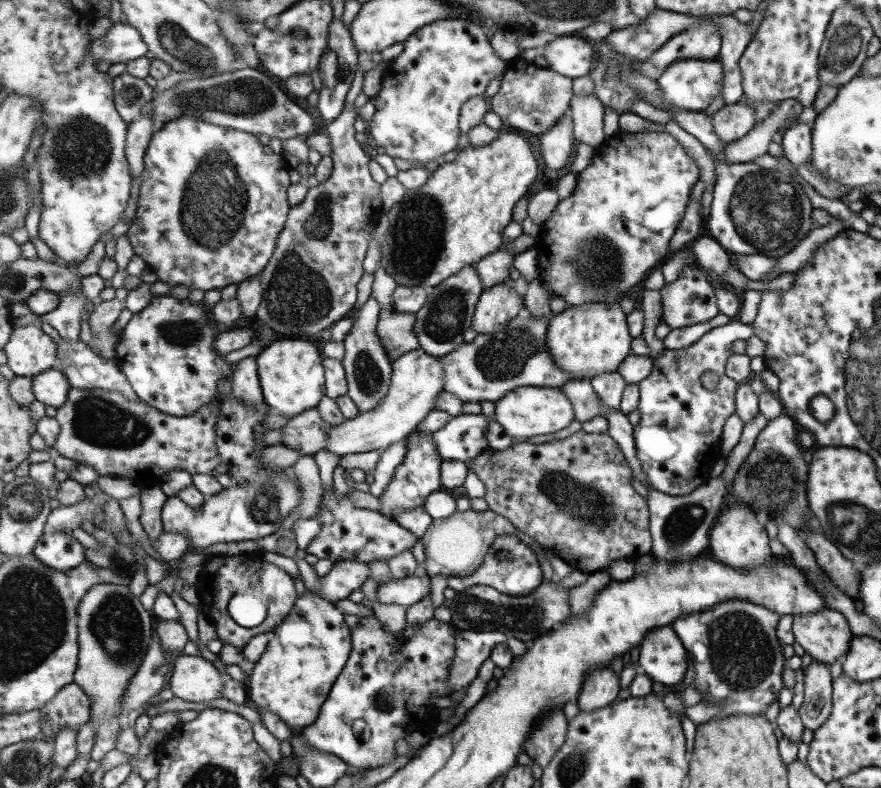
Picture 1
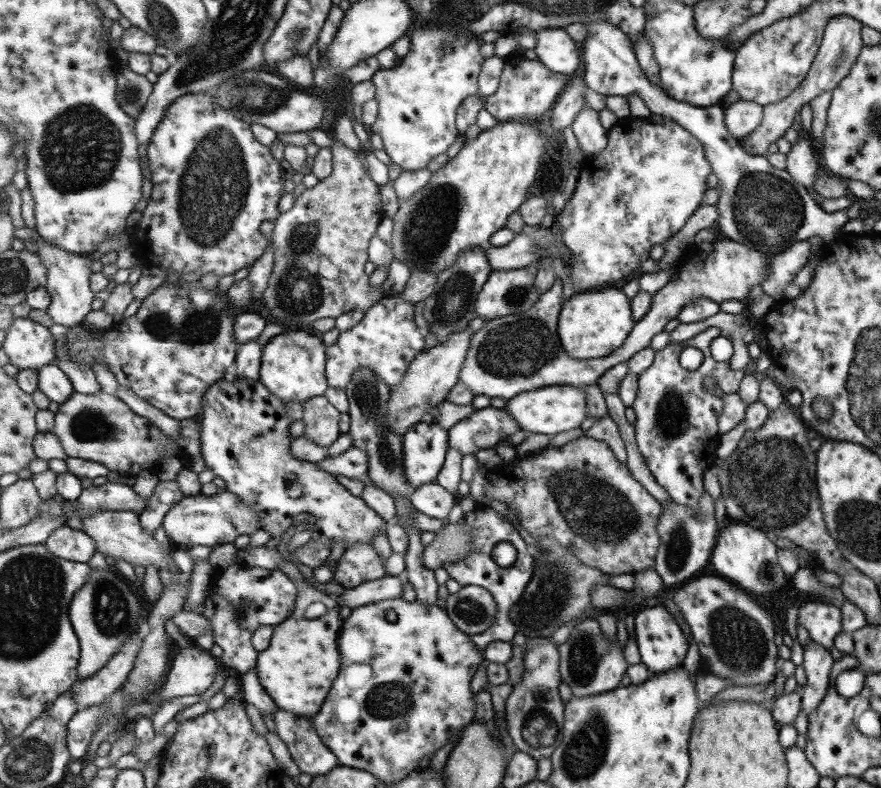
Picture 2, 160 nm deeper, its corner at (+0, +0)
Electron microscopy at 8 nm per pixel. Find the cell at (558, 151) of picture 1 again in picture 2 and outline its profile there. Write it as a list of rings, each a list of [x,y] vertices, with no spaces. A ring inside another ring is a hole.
[[[575,74],[570,80],[570,86],[557,102],[551,116],[553,128],[560,133],[563,128],[572,126],[578,114],[584,109],[586,77],[583,74]]]

